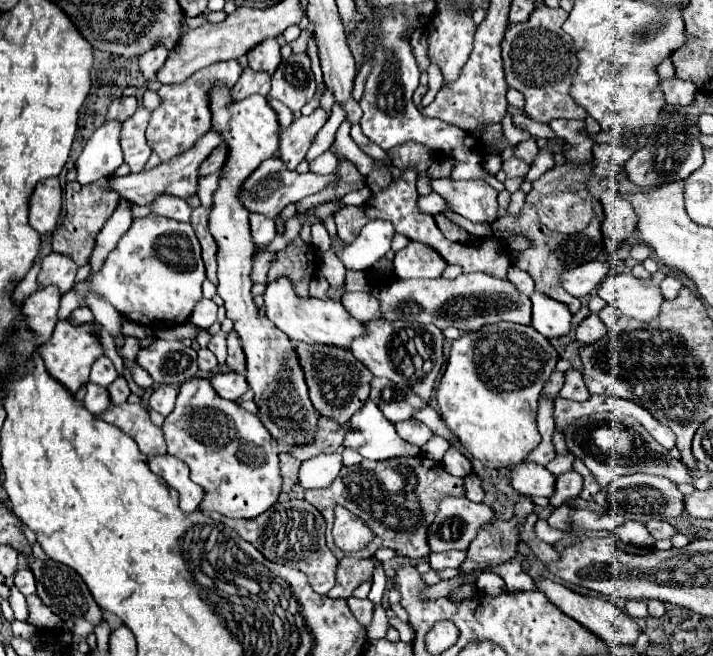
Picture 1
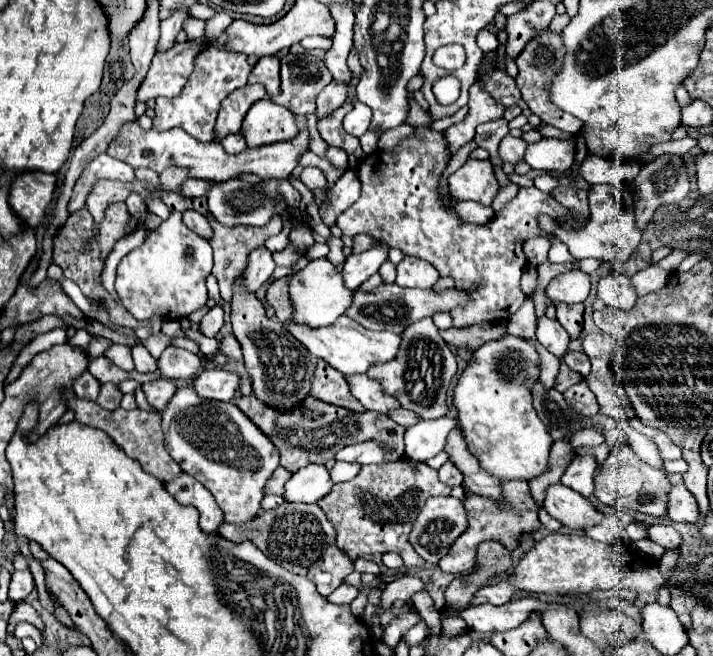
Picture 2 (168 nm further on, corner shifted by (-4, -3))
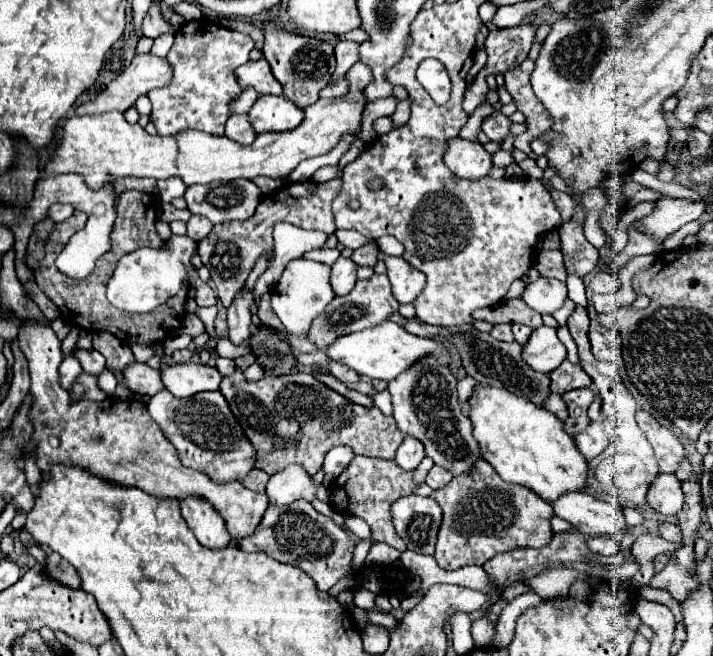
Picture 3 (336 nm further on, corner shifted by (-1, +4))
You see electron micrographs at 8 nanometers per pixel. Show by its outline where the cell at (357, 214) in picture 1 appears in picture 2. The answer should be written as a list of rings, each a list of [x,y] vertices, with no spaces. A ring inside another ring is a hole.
[[[354,236],[354,248],[352,248],[352,254],[366,252],[366,250],[372,248],[374,244],[376,244],[376,240],[372,240],[370,236]]]

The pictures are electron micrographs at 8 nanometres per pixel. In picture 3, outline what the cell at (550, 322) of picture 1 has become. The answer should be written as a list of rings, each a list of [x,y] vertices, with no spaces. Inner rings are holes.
[[[541,325],[537,327],[529,341],[523,347],[523,359],[529,363],[535,371],[551,373],[555,367],[559,367],[565,361],[567,349],[557,337],[557,329]]]

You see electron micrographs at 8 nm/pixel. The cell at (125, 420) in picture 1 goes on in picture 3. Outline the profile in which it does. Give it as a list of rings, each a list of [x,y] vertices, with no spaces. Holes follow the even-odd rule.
[[[27,321],[19,329],[19,343],[29,361],[31,393],[35,395],[33,409],[29,413],[35,433],[23,451],[29,453],[31,449],[37,449],[37,465],[43,473],[55,461],[75,463],[103,479],[119,485],[141,487],[145,493],[155,497],[179,499],[183,495],[199,495],[213,503],[233,537],[239,539],[253,533],[269,503],[263,493],[253,493],[237,483],[213,483],[205,473],[183,467],[173,445],[165,439],[159,425],[149,417],[149,411],[141,401],[117,401],[113,397],[99,403],[89,399],[73,401],[71,393],[61,389],[59,383],[59,365],[65,355],[61,341],[51,327]],[[51,435],[59,439],[59,447],[51,447]]]

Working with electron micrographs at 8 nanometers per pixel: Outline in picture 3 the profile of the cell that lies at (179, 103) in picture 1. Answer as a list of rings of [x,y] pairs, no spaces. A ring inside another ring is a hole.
[[[207,19],[191,21],[191,23],[185,23],[183,27],[179,27],[179,31],[175,33],[175,43],[167,55],[169,63],[173,65],[173,81],[171,81],[171,85],[167,85],[163,89],[151,89],[147,93],[147,97],[153,103],[151,115],[157,123],[157,133],[159,135],[175,135],[183,129],[199,129],[199,131],[205,131],[211,135],[223,135],[225,121],[231,115],[229,101],[241,93],[241,87],[235,79],[235,69],[249,61],[249,51],[253,47],[255,47],[255,43],[249,35],[215,25]]]

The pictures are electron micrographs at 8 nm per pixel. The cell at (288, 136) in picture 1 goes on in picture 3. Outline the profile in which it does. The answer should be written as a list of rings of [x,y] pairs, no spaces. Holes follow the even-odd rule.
[[[339,41],[335,45],[335,59],[337,59],[337,69],[331,77],[331,81],[341,81],[341,77],[345,77],[345,73],[349,71],[349,67],[353,63],[359,61],[357,57],[357,43],[349,43],[349,41]]]

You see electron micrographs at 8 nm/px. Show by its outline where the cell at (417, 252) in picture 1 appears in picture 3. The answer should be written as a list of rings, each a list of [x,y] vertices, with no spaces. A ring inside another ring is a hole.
[[[383,257],[387,265],[387,277],[391,281],[393,295],[401,303],[411,303],[417,299],[421,289],[425,287],[425,273],[413,269],[403,257]]]

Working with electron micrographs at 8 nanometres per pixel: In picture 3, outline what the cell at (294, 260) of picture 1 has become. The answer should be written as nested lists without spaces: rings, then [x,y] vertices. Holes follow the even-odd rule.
[[[269,293],[261,295],[261,299],[259,299],[259,319],[261,319],[263,323],[271,325],[271,327],[279,327],[279,325],[281,325],[279,317],[277,317],[277,315],[273,313],[273,309],[271,309],[271,301],[269,301]]]

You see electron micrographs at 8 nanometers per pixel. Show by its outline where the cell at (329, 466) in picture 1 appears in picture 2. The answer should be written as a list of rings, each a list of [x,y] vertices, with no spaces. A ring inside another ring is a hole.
[[[308,464],[290,476],[290,480],[284,484],[282,498],[286,502],[316,504],[332,490],[332,486],[334,482],[330,472],[322,464]]]

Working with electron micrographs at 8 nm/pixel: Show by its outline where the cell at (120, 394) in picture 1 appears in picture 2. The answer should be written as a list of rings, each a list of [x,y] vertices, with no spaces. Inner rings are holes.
[[[102,384],[100,386],[100,394],[96,398],[96,402],[106,408],[106,410],[114,410],[120,406],[120,400],[122,400],[122,392],[118,390],[116,384]]]

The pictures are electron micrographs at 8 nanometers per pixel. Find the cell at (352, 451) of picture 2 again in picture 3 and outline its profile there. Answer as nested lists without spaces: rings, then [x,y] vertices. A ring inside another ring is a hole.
[[[339,445],[339,447],[333,447],[327,455],[325,455],[325,463],[323,463],[323,469],[325,469],[325,485],[329,485],[331,481],[335,481],[343,469],[349,465],[349,461],[355,457],[353,449],[349,449],[347,445]]]

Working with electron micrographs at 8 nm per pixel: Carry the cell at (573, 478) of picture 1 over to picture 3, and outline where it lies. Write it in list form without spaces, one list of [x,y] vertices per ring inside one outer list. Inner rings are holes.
[[[593,423],[575,437],[575,445],[577,449],[583,453],[583,457],[587,461],[595,459],[601,451],[605,451],[605,447],[609,445],[609,439],[607,439],[607,433],[603,429],[603,423]]]

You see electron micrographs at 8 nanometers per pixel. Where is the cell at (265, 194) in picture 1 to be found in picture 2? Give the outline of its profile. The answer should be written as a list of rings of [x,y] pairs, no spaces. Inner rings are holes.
[[[228,180],[224,184],[214,184],[210,186],[206,198],[208,198],[208,210],[214,216],[216,222],[220,222],[226,228],[234,228],[234,226],[262,226],[264,222],[268,222],[274,216],[274,198],[282,196],[286,200],[288,206],[298,208],[300,204],[300,192],[296,188],[292,188],[292,184],[288,180],[264,180],[262,184],[250,184],[246,180]]]

